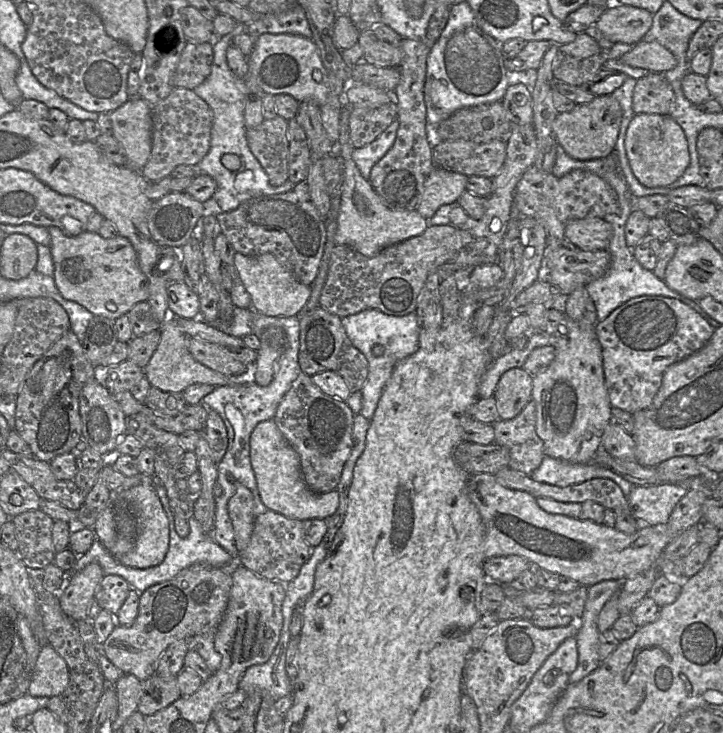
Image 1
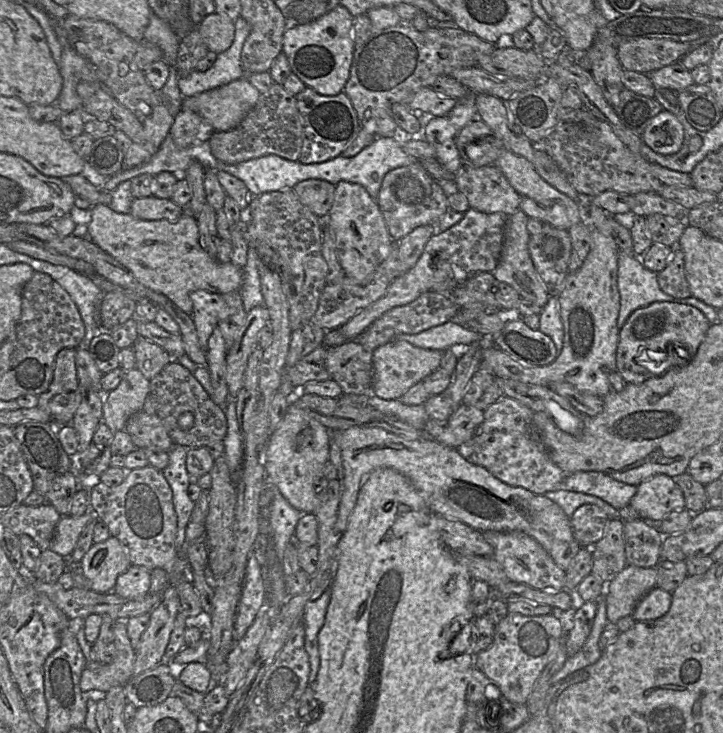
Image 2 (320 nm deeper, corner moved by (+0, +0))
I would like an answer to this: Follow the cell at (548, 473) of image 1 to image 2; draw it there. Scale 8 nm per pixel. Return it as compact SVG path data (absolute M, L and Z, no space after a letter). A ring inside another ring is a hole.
M579 471L567 475L562 483L562 489L594 495L617 510L630 505L637 492L637 486L617 481L598 471Z

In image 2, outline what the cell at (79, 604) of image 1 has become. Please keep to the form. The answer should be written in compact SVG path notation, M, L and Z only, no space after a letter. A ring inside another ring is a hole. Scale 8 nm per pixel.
M115 537L93 544L81 561L81 568L90 582L90 590L113 592L117 578L132 566L125 546Z

